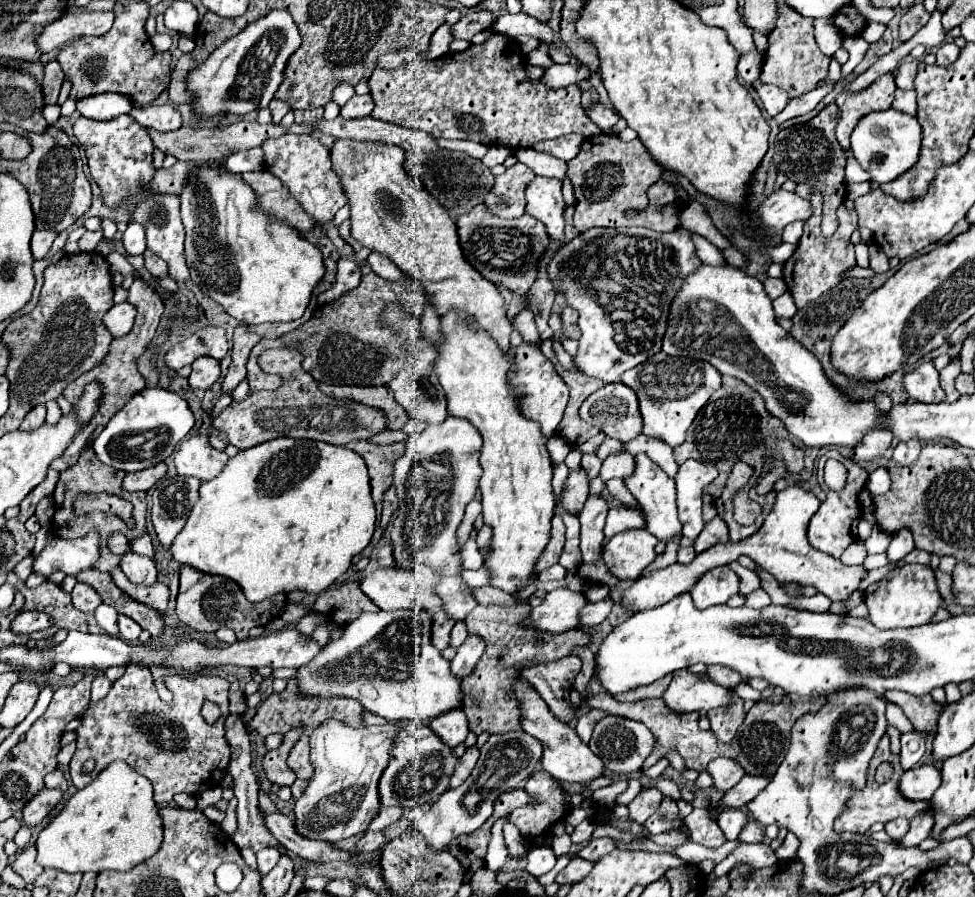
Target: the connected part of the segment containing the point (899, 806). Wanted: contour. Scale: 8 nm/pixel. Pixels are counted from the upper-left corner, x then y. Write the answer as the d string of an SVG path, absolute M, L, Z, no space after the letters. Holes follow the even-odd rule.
M883 736L881 742L879 742L879 748L875 752L875 758L871 758L871 764L869 764L869 770L867 770L867 784L853 792L849 796L849 806L845 808L845 812L841 812L841 816L837 816L837 822L835 822L835 830L837 832L857 832L857 834L865 834L875 822L889 822L893 818L915 818L915 814L919 814L921 810L927 810L931 804L929 802L911 802L911 800L905 800L901 794L899 794L899 778L901 778L903 770L899 766L899 756L893 756L889 752L889 736ZM889 762L893 766L893 774L887 782L883 784L877 784L875 781L875 773L877 767L883 763Z

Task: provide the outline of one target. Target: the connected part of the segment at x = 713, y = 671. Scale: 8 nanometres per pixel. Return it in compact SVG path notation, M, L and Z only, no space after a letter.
M709 666L707 676L709 676L711 680L715 680L717 684L727 686L727 688L735 688L737 684L747 682L747 680L743 680L743 678L741 678L741 674L737 674L737 672L733 672L733 670L729 670L727 666Z

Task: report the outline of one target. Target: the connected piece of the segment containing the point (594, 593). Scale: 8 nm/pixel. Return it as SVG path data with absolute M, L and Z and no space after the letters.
M589 584L589 586L585 586L585 596L589 602L597 602L597 600L603 600L609 596L609 588L601 586L601 584Z

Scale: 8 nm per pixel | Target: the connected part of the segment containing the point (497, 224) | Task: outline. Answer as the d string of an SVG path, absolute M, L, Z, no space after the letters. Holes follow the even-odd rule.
M477 204L469 214L459 216L455 222L457 222L457 234L459 234L465 260L495 286L501 284L509 286L509 292L513 294L513 300L509 304L509 322L513 322L515 316L525 308L529 290L535 284L539 274L537 264L547 252L549 238L545 226L529 214L523 214L517 220L495 218L483 204ZM487 226L495 230L487 230Z

